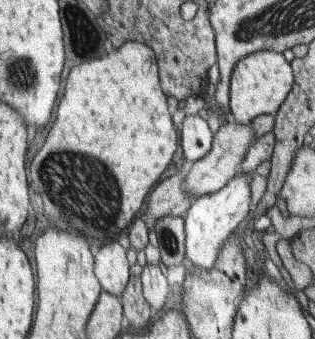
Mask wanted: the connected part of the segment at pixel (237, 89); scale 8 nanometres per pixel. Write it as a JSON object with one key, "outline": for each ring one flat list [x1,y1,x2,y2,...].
{"outline":[[257,51,237,61,230,76,230,112,234,123,247,124,259,115,275,114,291,92,294,72,283,53]]}

